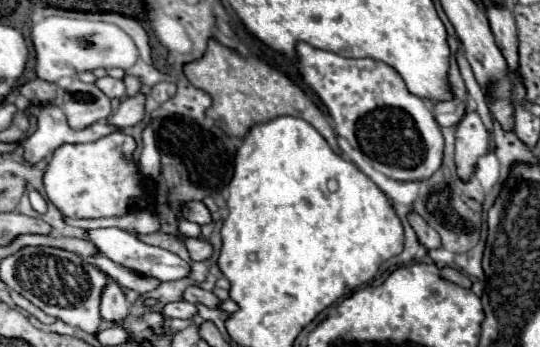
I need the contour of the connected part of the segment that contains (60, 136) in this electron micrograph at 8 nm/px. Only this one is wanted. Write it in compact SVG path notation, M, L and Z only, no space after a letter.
M51 103L51 105L29 105L29 115L37 119L37 129L31 133L27 139L23 139L23 149L25 149L25 159L33 165L47 155L51 155L57 147L63 143L89 143L95 141L111 131L117 131L117 127L111 127L103 121L93 123L85 129L71 129L61 107Z

